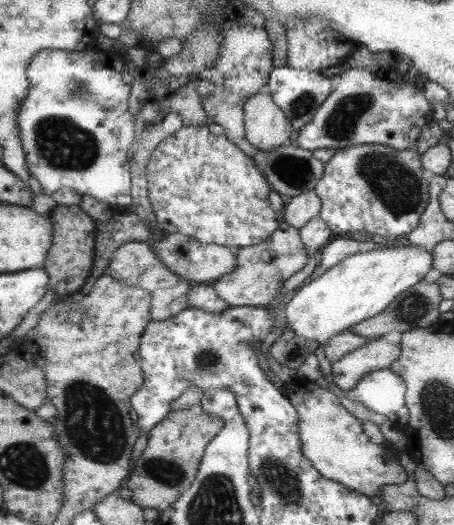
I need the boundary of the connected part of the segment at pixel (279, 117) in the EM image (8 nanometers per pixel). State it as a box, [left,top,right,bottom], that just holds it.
[245,90,294,152]

